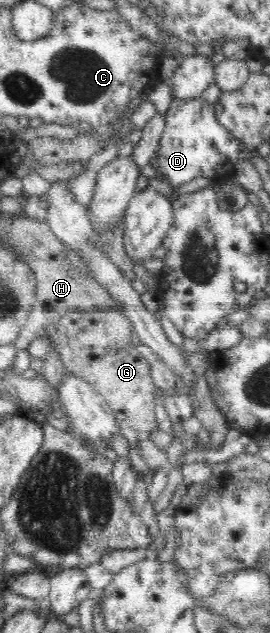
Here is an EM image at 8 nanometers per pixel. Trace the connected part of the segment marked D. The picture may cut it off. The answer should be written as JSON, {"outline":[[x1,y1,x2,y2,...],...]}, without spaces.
{"outline":[[202,95,189,100,173,98,165,118,166,125,155,154,155,178,168,183,173,192,176,187,186,185,196,177,212,179,220,171,228,173,238,163,242,143,217,122,213,104]]}

